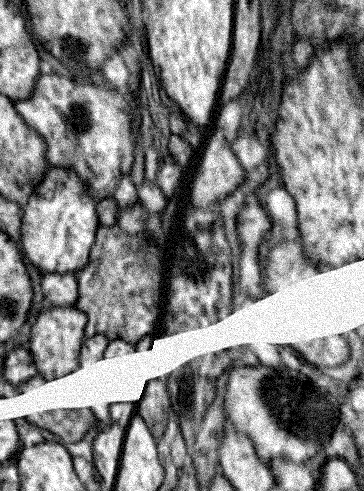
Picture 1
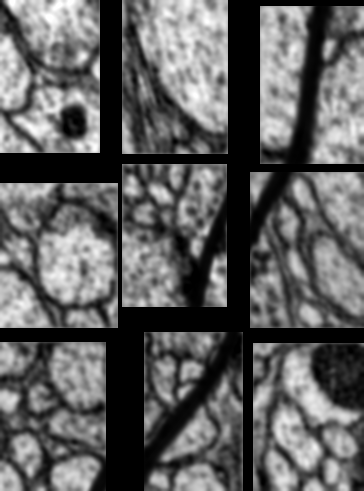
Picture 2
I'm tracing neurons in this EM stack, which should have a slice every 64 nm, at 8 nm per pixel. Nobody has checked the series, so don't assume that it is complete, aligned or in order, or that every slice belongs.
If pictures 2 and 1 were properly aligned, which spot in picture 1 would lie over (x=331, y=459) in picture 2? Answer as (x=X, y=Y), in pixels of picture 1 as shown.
(x=279, y=488)

